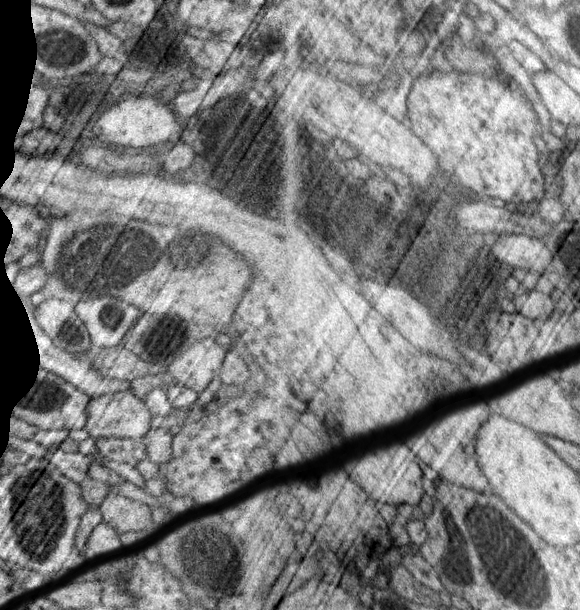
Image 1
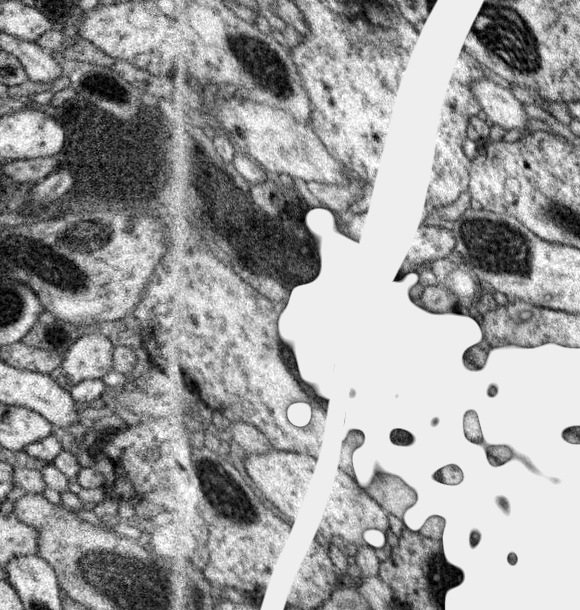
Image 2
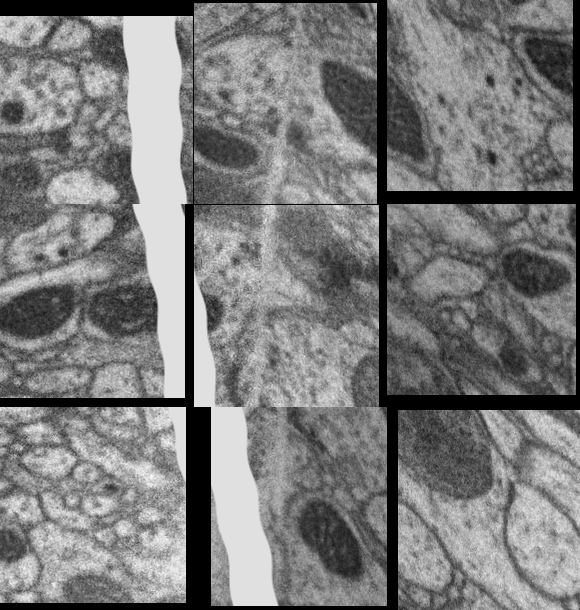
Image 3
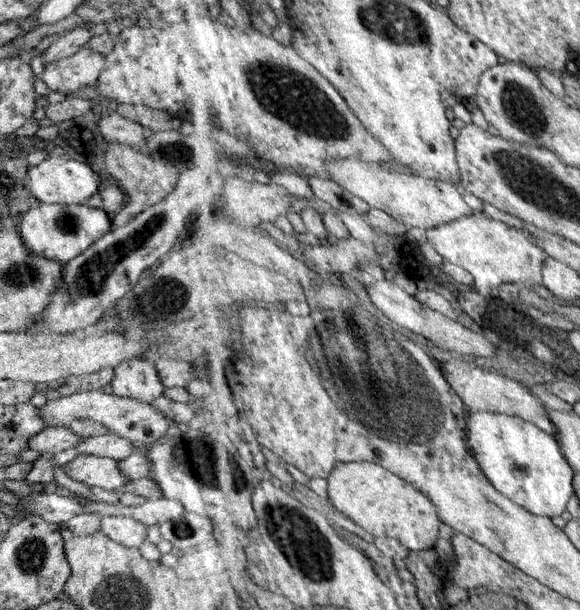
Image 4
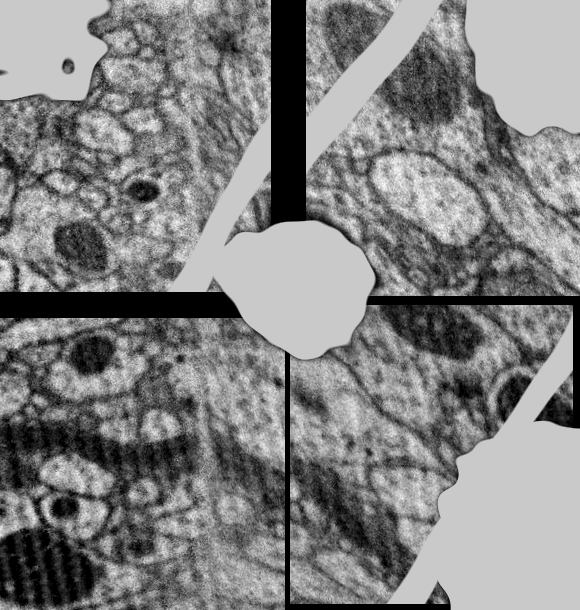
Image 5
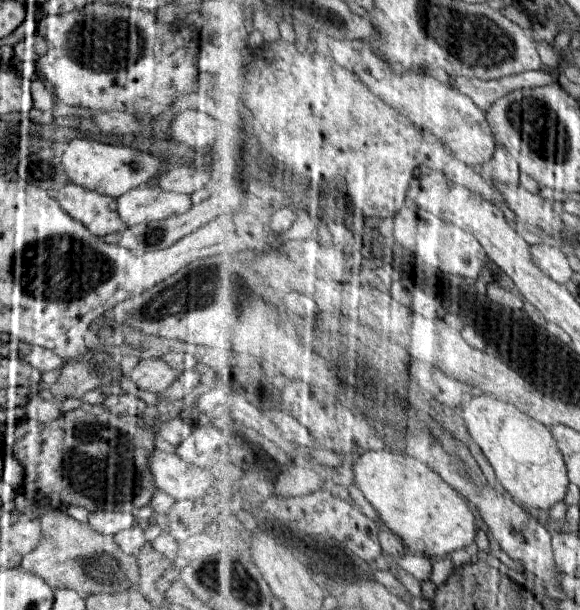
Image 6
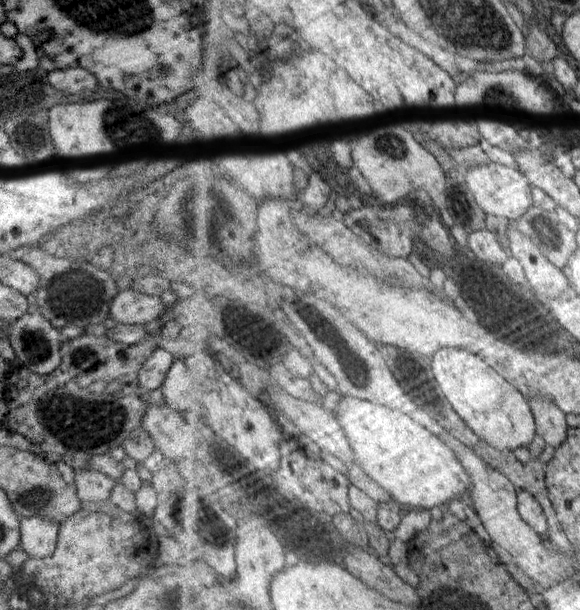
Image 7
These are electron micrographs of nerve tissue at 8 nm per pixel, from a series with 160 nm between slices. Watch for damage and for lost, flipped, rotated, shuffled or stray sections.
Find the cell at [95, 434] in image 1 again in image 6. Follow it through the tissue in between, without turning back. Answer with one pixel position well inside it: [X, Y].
[178, 479]

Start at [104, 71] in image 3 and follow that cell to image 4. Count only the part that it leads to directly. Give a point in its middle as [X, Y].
[66, 76]

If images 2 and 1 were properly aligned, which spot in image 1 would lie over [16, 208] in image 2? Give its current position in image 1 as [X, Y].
[126, 206]

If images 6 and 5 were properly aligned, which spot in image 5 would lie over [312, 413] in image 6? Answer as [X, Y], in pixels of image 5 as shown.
[311, 90]

